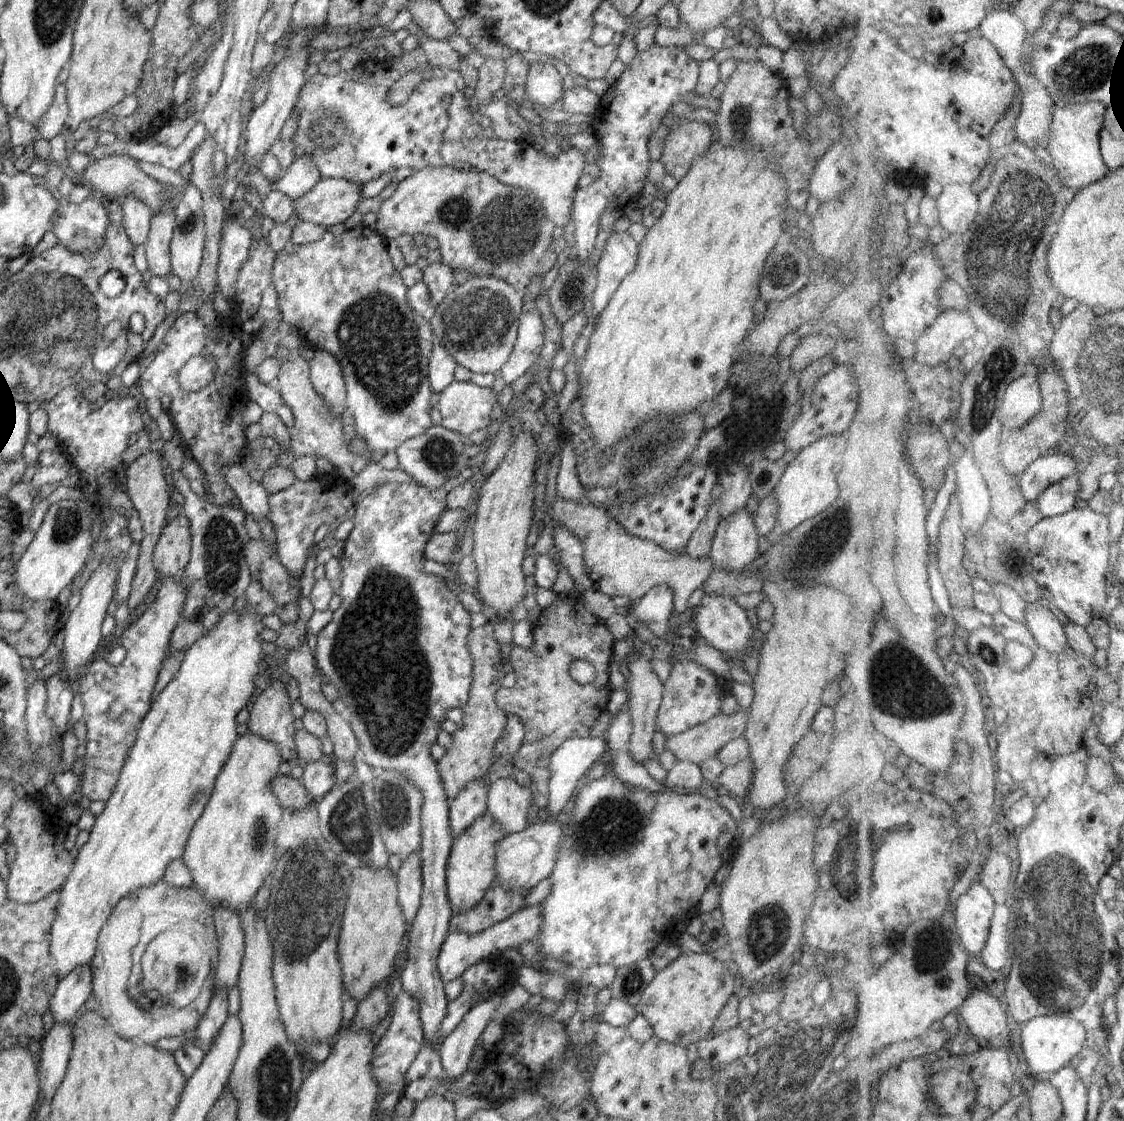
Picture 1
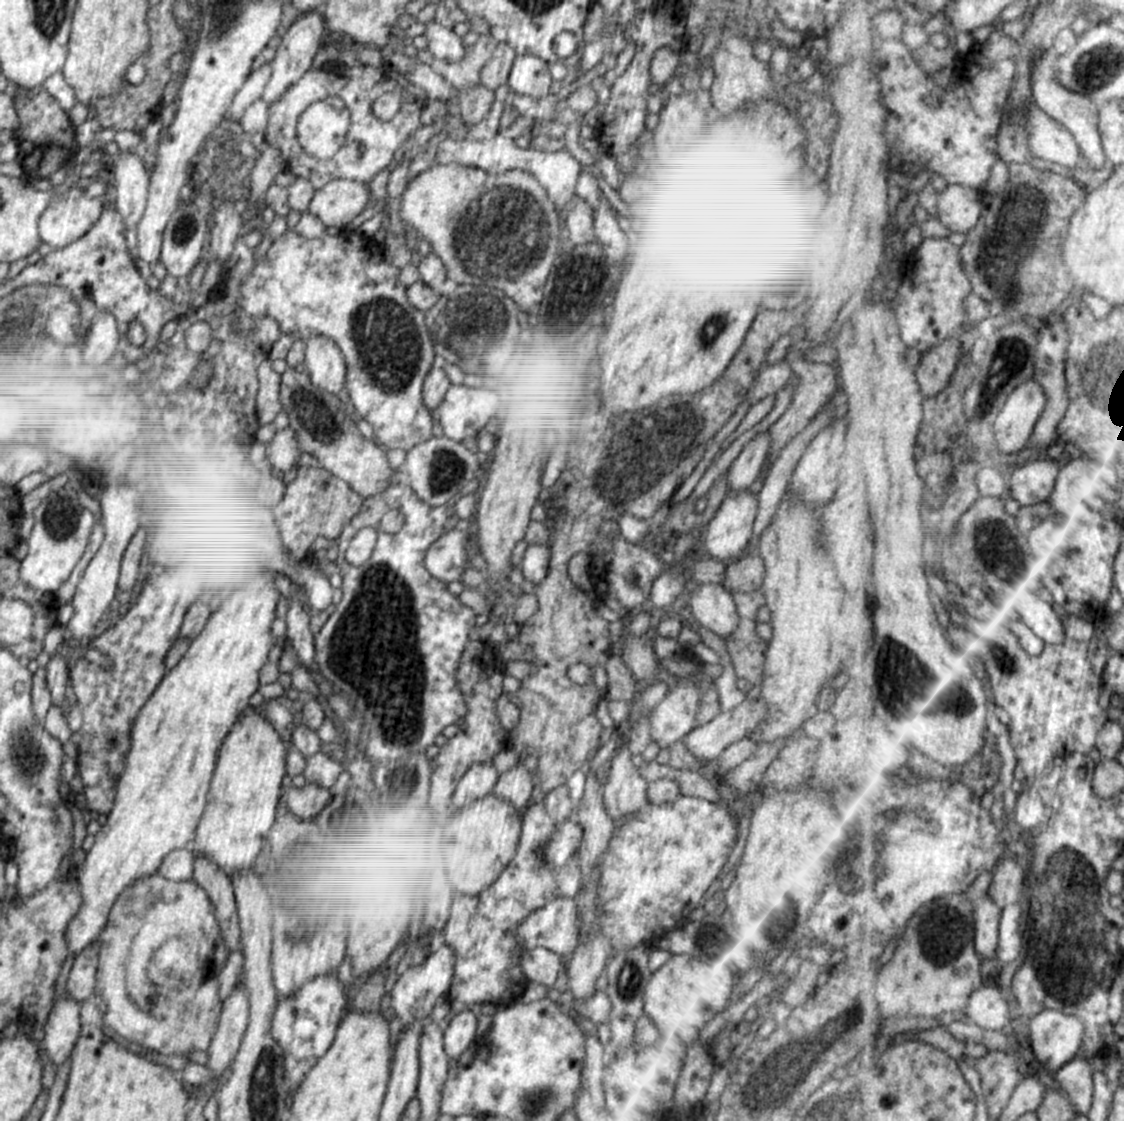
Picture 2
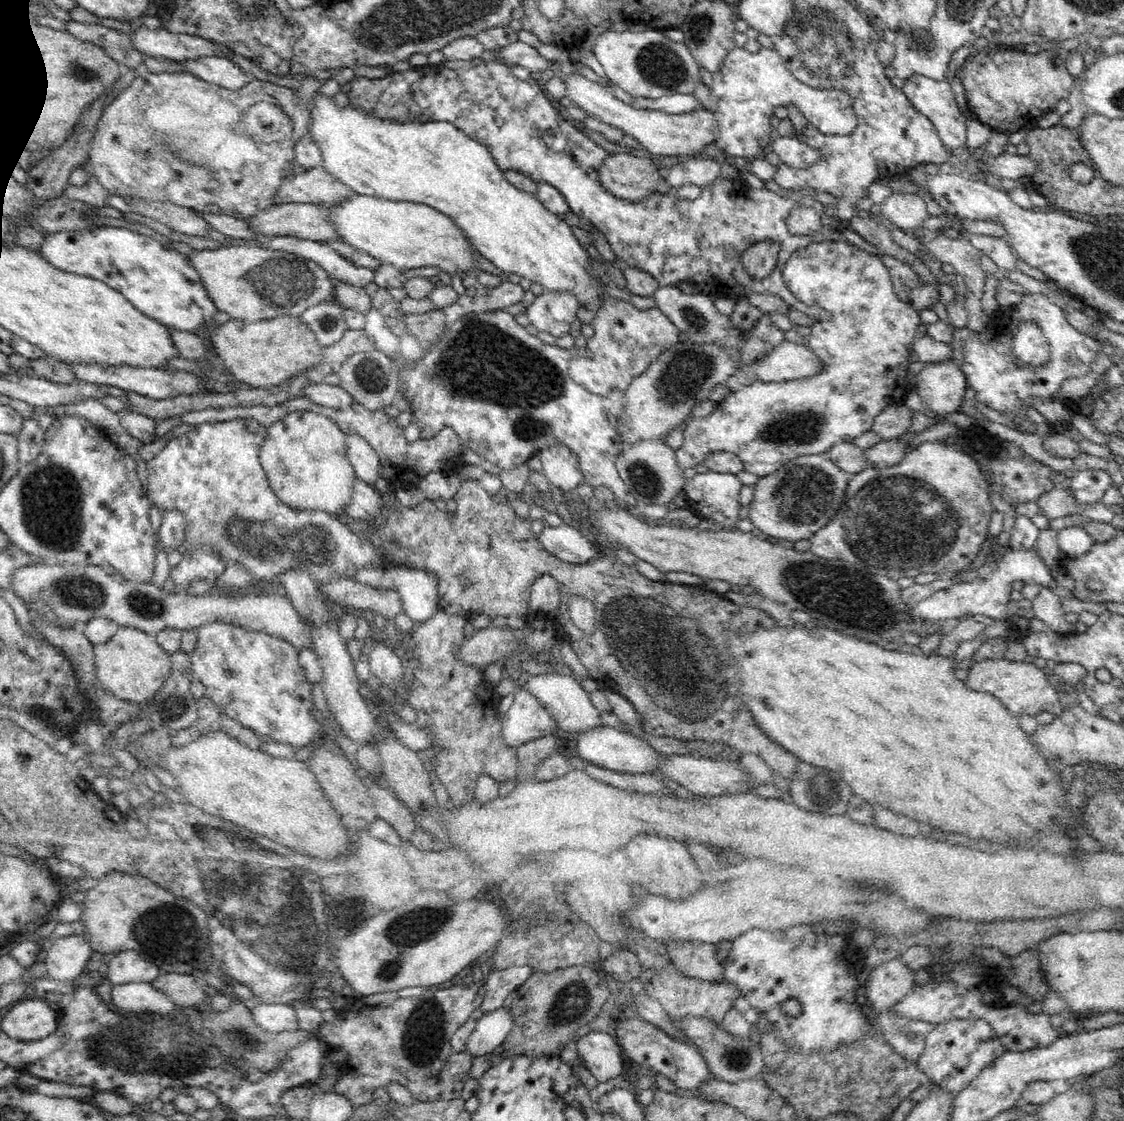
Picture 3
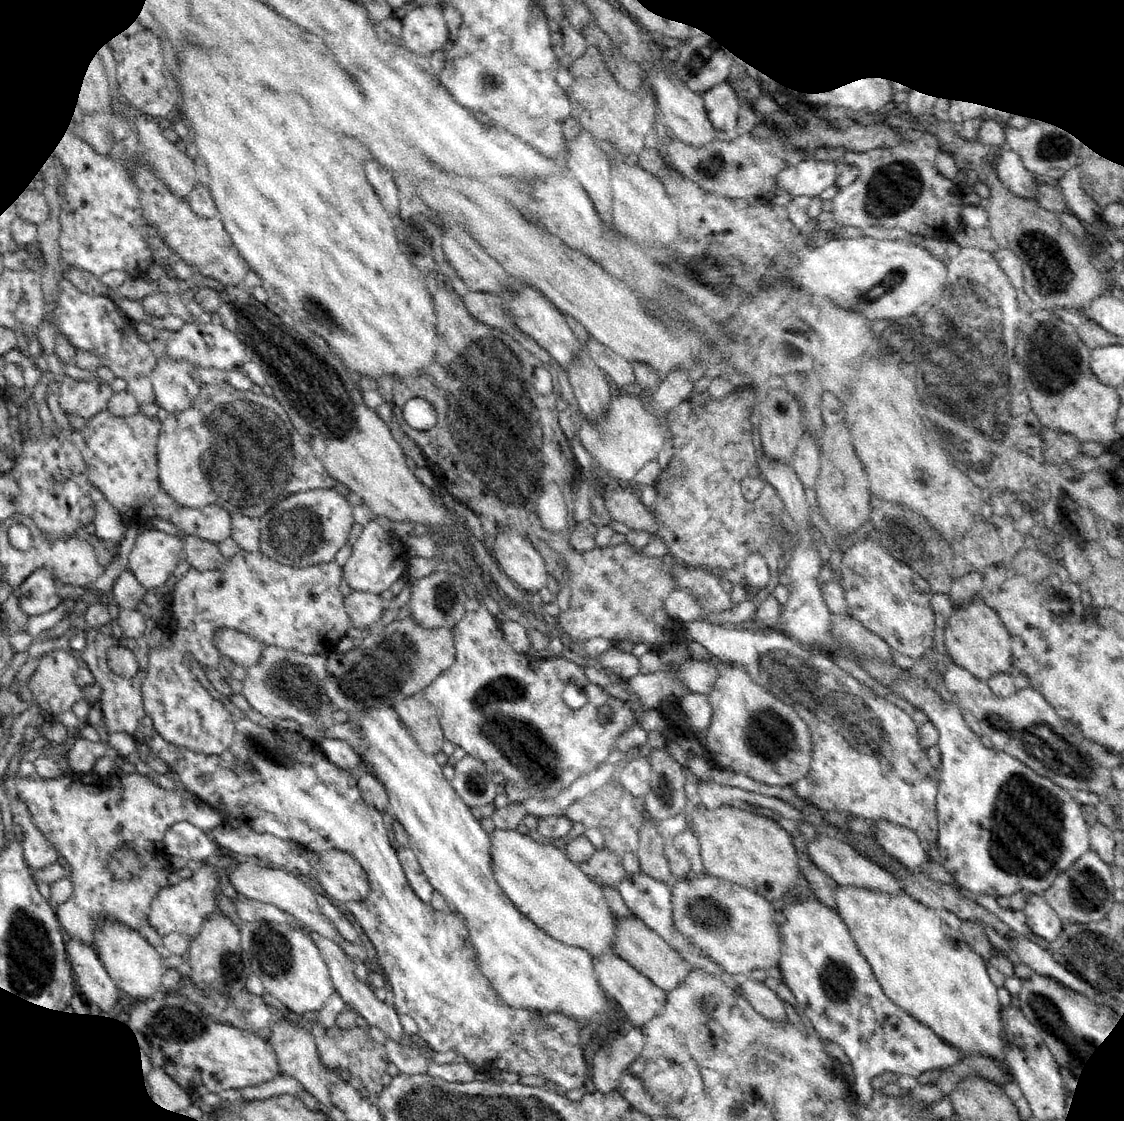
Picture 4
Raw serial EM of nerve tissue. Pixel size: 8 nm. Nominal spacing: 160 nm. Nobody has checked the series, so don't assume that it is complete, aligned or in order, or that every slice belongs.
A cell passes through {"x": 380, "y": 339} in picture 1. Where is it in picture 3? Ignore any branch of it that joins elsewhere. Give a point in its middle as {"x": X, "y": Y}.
{"x": 865, "y": 340}

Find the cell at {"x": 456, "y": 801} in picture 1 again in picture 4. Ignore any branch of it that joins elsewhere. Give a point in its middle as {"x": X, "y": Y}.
{"x": 699, "y": 711}

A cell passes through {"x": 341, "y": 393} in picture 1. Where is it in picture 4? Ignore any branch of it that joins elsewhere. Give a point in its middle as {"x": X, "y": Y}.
{"x": 234, "y": 644}

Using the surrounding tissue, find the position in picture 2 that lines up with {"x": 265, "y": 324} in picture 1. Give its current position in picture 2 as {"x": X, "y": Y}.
{"x": 261, "y": 329}

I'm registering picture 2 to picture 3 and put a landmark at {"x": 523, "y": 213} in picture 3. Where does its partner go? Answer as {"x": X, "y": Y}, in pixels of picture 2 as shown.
{"x": 219, "y": 629}

